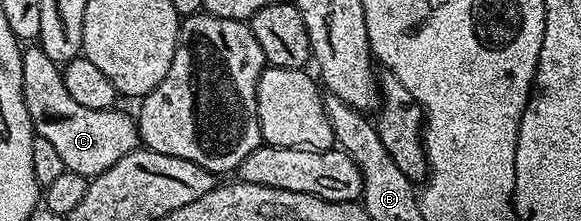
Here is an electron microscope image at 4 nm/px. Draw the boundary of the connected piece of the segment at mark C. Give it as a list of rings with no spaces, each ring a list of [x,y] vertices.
[[[39,45],[29,46],[32,47],[22,53],[22,96],[26,100],[26,112],[30,112],[33,131],[50,140],[58,156],[62,156],[65,170],[73,170],[91,180],[141,145],[138,122],[133,115],[131,118],[123,114],[120,108],[95,110],[78,104],[78,100],[66,92],[61,67],[52,62]]]

